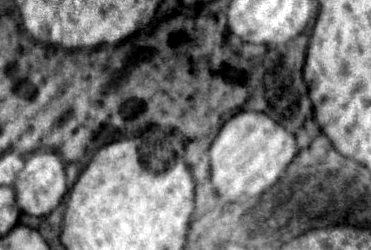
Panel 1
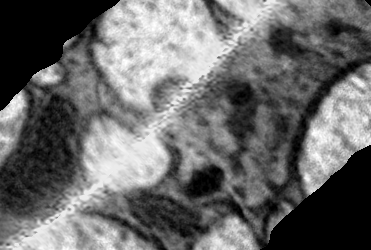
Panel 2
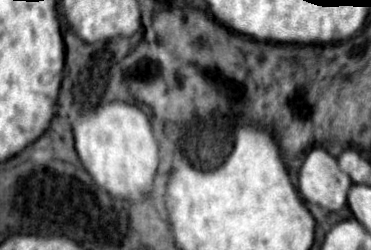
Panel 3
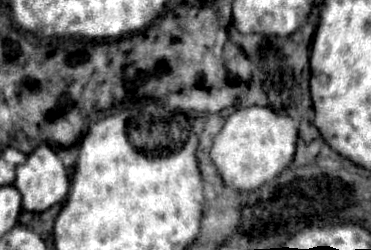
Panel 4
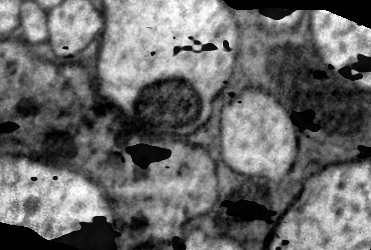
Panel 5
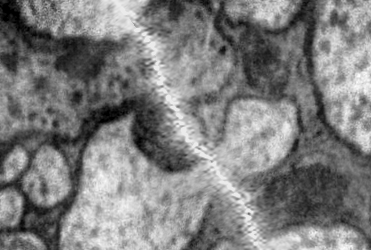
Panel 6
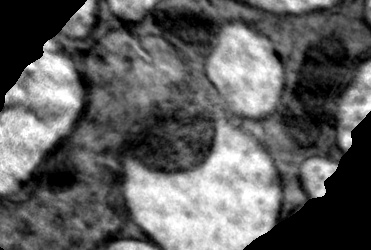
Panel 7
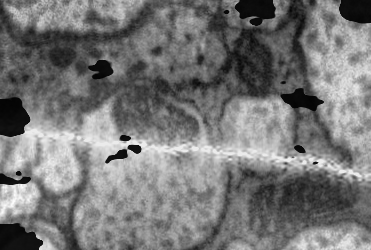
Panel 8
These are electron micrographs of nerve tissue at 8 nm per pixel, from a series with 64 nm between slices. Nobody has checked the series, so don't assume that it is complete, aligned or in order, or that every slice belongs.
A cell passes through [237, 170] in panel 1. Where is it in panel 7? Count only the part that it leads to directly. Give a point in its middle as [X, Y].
[247, 72]

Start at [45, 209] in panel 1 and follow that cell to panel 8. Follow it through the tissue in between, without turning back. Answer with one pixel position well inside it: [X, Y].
[60, 171]

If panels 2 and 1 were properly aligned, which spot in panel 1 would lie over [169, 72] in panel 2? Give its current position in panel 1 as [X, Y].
[144, 174]

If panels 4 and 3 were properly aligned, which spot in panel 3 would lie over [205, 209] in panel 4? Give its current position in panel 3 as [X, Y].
[163, 214]

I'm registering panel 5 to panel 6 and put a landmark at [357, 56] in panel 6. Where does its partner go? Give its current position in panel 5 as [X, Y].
[316, 249]

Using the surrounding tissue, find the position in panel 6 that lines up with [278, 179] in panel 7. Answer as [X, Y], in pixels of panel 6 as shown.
[197, 234]

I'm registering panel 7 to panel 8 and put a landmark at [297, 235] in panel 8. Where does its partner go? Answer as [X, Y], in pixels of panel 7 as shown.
[336, 116]

